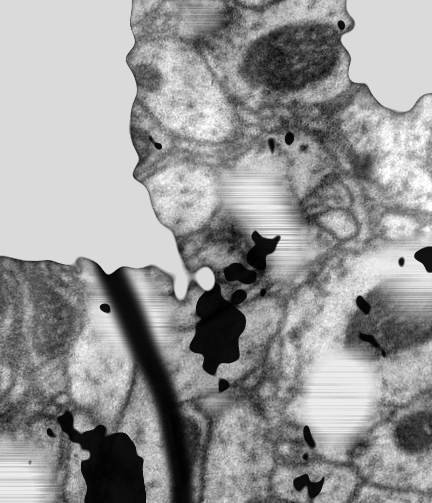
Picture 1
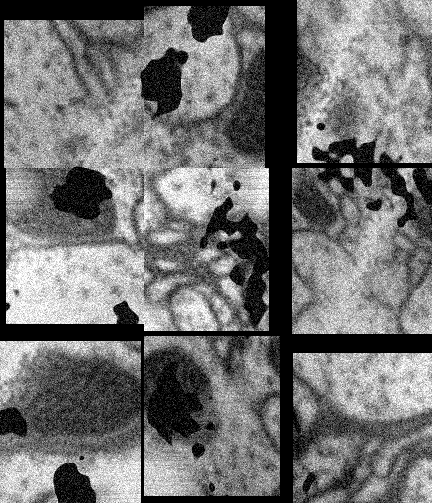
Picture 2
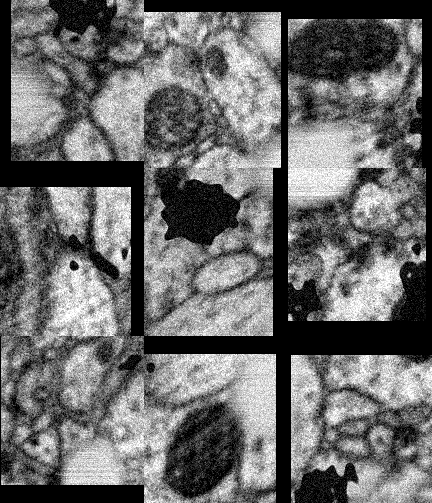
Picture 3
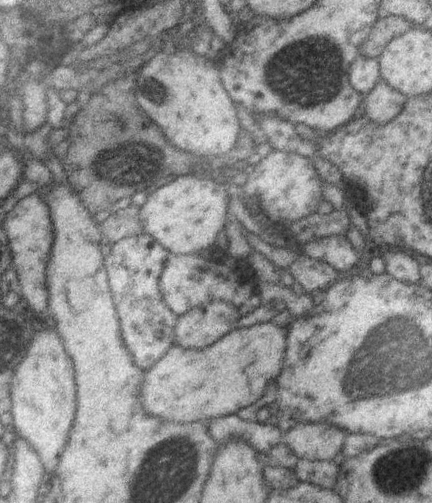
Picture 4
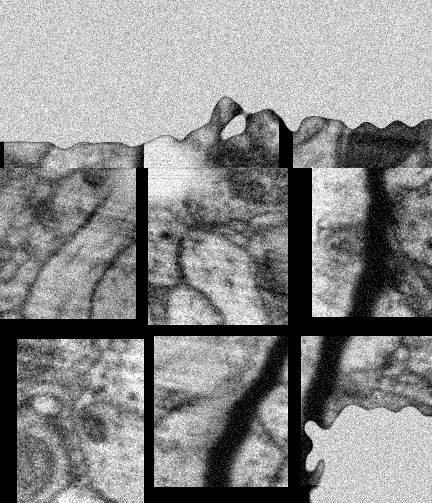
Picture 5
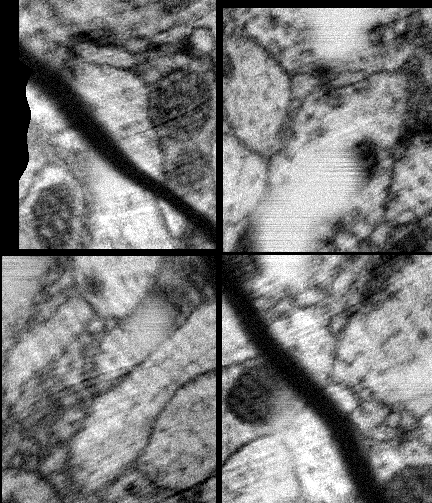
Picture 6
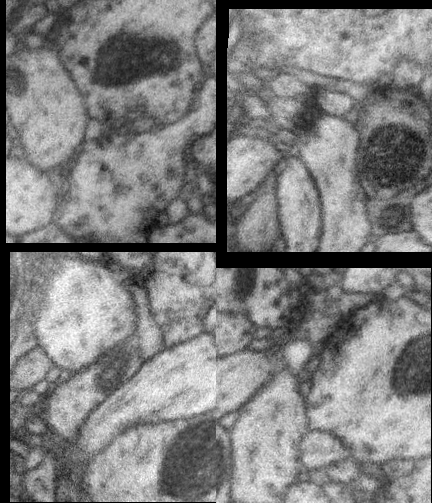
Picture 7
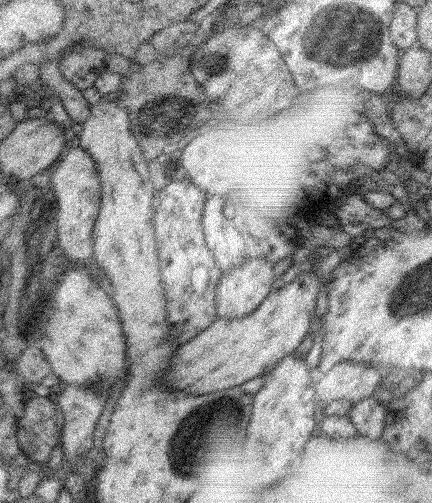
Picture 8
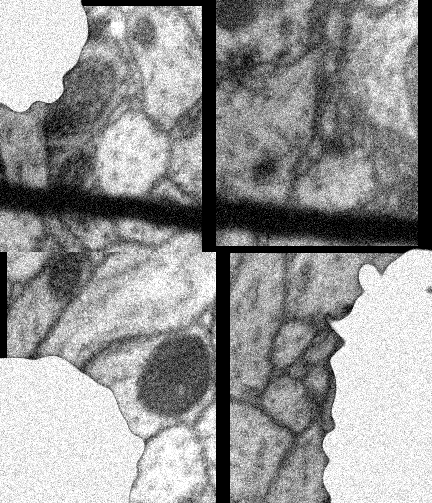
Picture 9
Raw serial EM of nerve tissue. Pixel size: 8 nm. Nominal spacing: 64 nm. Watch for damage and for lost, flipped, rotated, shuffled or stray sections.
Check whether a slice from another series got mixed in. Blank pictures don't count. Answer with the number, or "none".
2

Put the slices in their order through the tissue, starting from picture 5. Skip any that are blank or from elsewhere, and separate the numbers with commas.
5, 6, 9, 7, 3, 8, 1, 4

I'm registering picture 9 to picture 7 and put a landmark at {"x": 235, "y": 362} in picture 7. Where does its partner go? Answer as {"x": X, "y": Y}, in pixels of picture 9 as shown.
{"x": 182, "y": 245}

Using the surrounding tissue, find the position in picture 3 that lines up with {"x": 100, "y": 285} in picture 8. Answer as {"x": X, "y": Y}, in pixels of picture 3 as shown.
{"x": 98, "y": 280}

